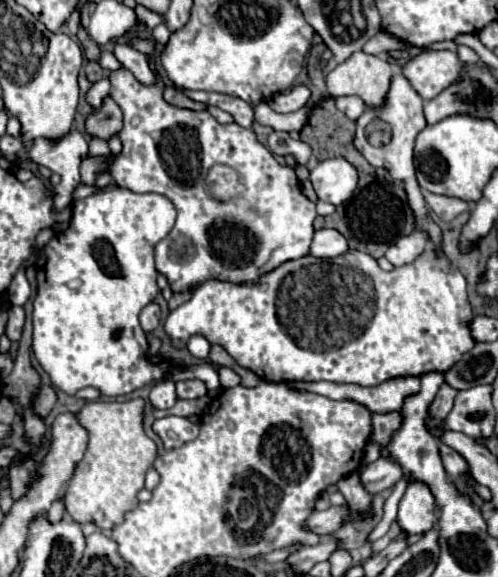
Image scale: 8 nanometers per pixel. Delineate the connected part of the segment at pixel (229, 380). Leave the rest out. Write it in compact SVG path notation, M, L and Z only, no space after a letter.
M219 368L219 379L223 388L231 388L240 384L240 377L230 368Z

